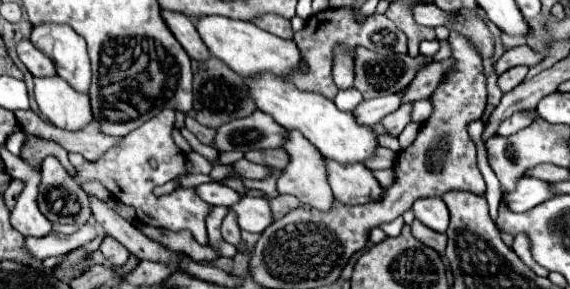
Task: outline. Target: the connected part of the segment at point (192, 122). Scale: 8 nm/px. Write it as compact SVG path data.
M186 117L186 129L190 129L200 143L204 143L204 145L212 145L212 143L214 143L216 129L204 127L204 125L200 125L196 119L190 119L190 117Z

